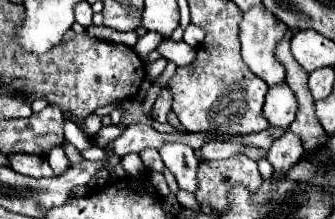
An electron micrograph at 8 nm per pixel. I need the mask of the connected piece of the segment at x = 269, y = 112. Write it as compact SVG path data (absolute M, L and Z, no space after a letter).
M285 82L277 88L269 88L263 106L263 116L271 126L289 128L289 124L295 120L295 112L297 100Z

